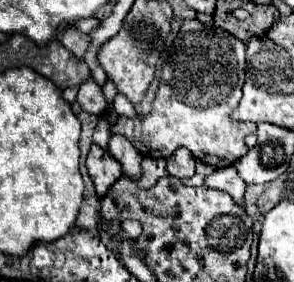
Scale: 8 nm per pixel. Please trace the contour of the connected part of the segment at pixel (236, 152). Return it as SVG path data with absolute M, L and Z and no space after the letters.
M196 18L184 20L172 44L170 56L162 66L162 80L152 102L152 112L138 114L134 118L120 116L118 122L110 128L112 134L122 134L140 150L140 154L148 158L168 158L176 148L186 146L200 162L206 162L214 168L234 164L248 152L244 138L256 132L254 122L234 122L230 118L232 110L238 106L242 98L242 86L246 80L244 50L246 50L246 44L242 40L234 38L232 34L226 34L226 30L218 30L218 26L214 24L202 24Z

